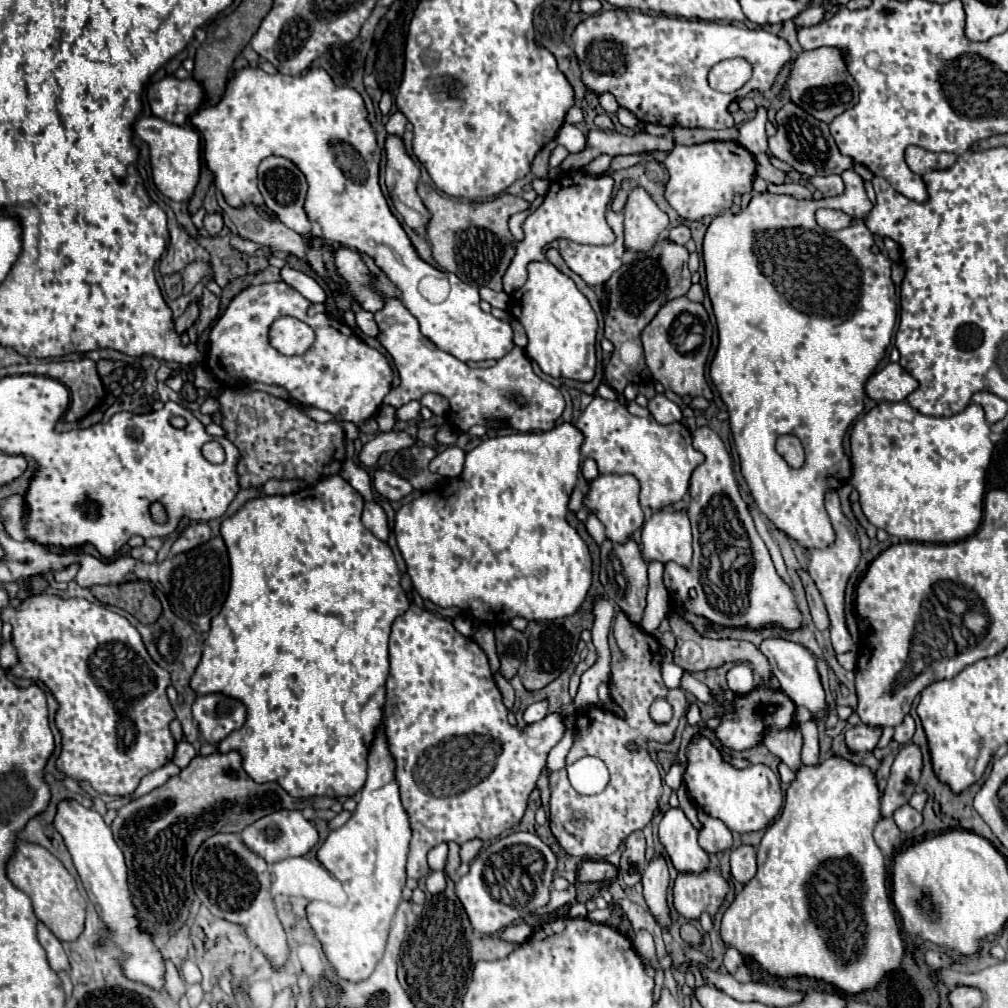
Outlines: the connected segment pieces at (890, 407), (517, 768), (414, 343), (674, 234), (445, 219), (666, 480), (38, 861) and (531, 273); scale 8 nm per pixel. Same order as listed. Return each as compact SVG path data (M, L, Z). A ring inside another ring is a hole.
M880 402L862 420L856 422L856 426L852 430L850 442L852 442L852 478L850 478L850 484L860 494L862 512L866 514L866 518L876 528L882 528L888 534L898 536L900 540L908 540L908 542L934 542L934 544L964 540L966 536L972 536L978 530L978 526L982 522L984 478L986 478L986 468L990 464L990 456L992 456L992 450L994 450L994 444L990 440L990 426L988 426L988 422L984 418L984 410L978 404L970 404L960 414L954 414L954 416L948 416L948 418L936 418L936 416L926 416L926 414L920 414L920 412L912 410L906 402Z
M410 604L392 624L390 674L386 680L384 704L384 734L390 756L396 762L394 778L400 786L402 806L412 824L408 876L416 880L426 876L426 854L442 842L464 844L472 838L490 842L520 822L548 752L568 728L574 728L574 716L562 722L560 714L548 714L544 720L526 728L510 726L504 716L502 694L496 688L484 650L472 638L462 636L452 626L452 620Z
M388 298L382 312L374 314L382 336L380 344L392 356L400 386L390 390L384 404L400 408L410 400L420 400L428 392L436 392L449 402L448 418L458 432L468 432L474 424L488 428L514 428L518 432L546 432L552 430L564 412L564 398L558 388L534 374L530 360L522 348L514 348L500 358L492 368L470 368L454 356L436 348L418 328L418 320L402 306L400 300Z
M676 226L676 228L672 228L670 232L668 232L668 236L666 236L670 242L676 242L676 244L686 244L688 240L690 240L690 228L686 228L686 226Z
M426 184L418 186L418 194L424 206L432 214L430 228L428 228L428 240L432 244L434 260L440 264L440 268L456 274L462 282L470 282L476 288L486 286L486 288L500 292L502 276L508 270L516 254L516 240L512 238L508 230L508 220L512 214L528 210L530 202L526 202L522 196L502 194L492 202L478 204L476 208L470 202L448 200L438 190L432 190ZM472 222L482 222L482 224L472 224Z
M594 396L574 426L584 434L580 446L582 458L592 458L598 464L600 474L636 476L642 486L640 504L652 510L662 510L682 500L688 492L692 470L704 462L704 456L694 450L690 430L684 424L674 422L662 426L652 416L634 416L618 400L610 402Z
M18 842L16 854L10 858L6 866L8 878L16 888L26 892L32 900L36 918L62 942L74 942L84 930L86 918L86 902L78 892L76 880L66 872L62 862L46 852L46 848L38 848L38 844L22 844Z
M534 262L528 268L526 284L510 294L510 314L524 326L528 354L544 374L590 382L596 372L596 314L572 278L558 272L550 262Z

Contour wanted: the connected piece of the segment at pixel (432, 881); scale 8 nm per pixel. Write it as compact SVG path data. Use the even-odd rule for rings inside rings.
M430 872L426 878L426 890L430 894L440 894L446 888L446 874L444 872Z

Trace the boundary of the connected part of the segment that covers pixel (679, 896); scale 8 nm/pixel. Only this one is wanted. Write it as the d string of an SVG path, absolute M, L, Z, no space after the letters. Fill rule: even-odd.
M710 868L710 872L702 872L702 876L678 874L674 882L674 904L686 920L698 920L702 912L714 916L726 892L728 882L716 868Z

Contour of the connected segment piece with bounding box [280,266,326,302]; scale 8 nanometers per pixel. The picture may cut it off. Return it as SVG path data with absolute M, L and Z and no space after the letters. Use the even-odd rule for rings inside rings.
M284 266L280 270L280 276L286 284L290 284L294 290L298 290L306 300L310 300L310 302L324 302L326 300L326 292L318 286L318 282L314 282L304 272L294 270L290 266Z

